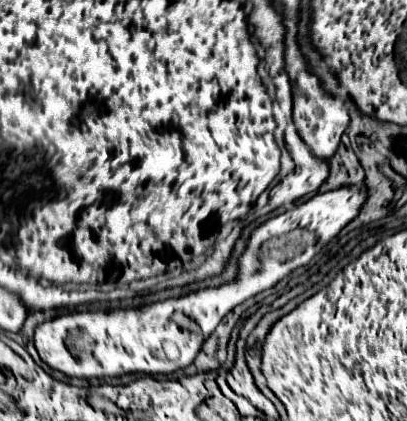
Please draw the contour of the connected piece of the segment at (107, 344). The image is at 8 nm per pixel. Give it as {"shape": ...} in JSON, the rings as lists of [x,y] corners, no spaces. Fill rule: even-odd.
{"shape":[[[361,182],[359,186],[351,186],[345,184],[337,190],[329,190],[323,194],[315,194],[311,200],[295,206],[293,210],[287,210],[271,220],[267,220],[263,226],[259,226],[249,242],[247,242],[247,250],[241,256],[241,272],[237,282],[221,286],[221,288],[207,288],[207,290],[199,290],[193,292],[185,298],[173,298],[173,300],[163,300],[163,302],[155,302],[149,304],[141,310],[119,310],[119,312],[75,312],[75,314],[65,314],[59,318],[53,318],[49,322],[43,322],[37,326],[35,330],[35,348],[41,356],[41,360],[69,376],[69,378],[107,378],[107,376],[123,376],[123,374],[131,374],[131,372],[143,372],[143,374],[171,374],[175,370],[181,370],[185,366],[189,366],[195,356],[199,354],[203,342],[213,334],[213,330],[217,328],[217,324],[223,320],[223,316],[239,306],[241,302],[245,302],[247,298],[273,288],[279,280],[283,280],[285,276],[289,276],[295,268],[305,266],[313,260],[313,256],[317,256],[321,252],[323,246],[327,246],[351,220],[355,220],[363,208],[363,204],[369,198],[369,186],[365,182]],[[179,312],[183,314],[185,320],[173,320],[173,314]]]}

